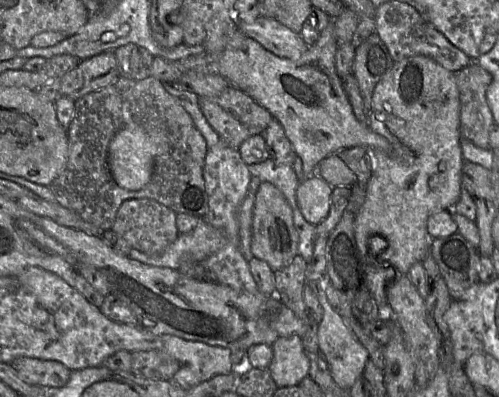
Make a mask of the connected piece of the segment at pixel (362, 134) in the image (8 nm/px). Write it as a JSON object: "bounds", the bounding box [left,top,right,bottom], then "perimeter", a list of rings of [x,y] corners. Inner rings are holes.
{"bounds":[150,19,392,179],"perimeter":[[[330,19],[320,32],[319,39],[298,59],[274,55],[237,28],[217,61],[212,61],[205,53],[176,61],[157,56],[153,59],[150,76],[162,82],[177,82],[190,70],[218,73],[230,86],[249,95],[280,122],[303,163],[303,173],[308,179],[321,160],[345,148],[363,146],[392,154],[392,147],[386,138],[373,132],[366,122],[356,119],[335,69],[336,49],[334,19]]]}

